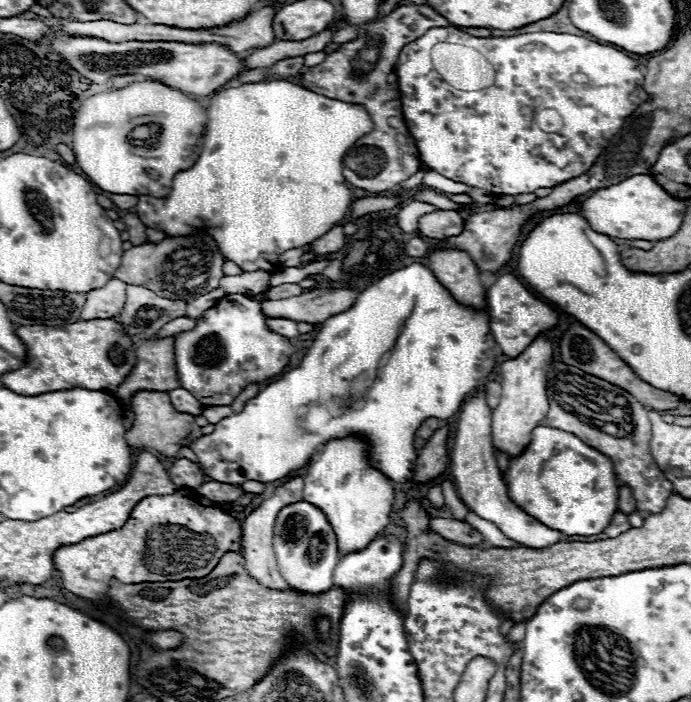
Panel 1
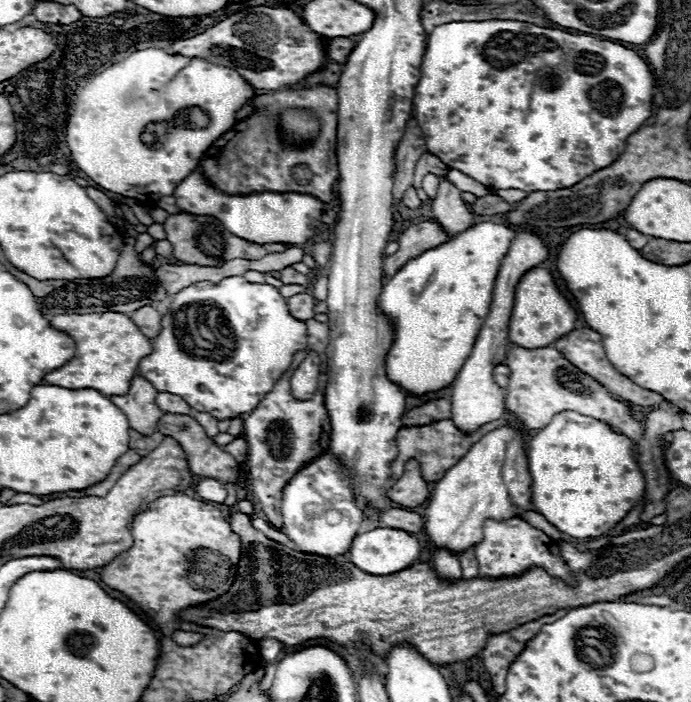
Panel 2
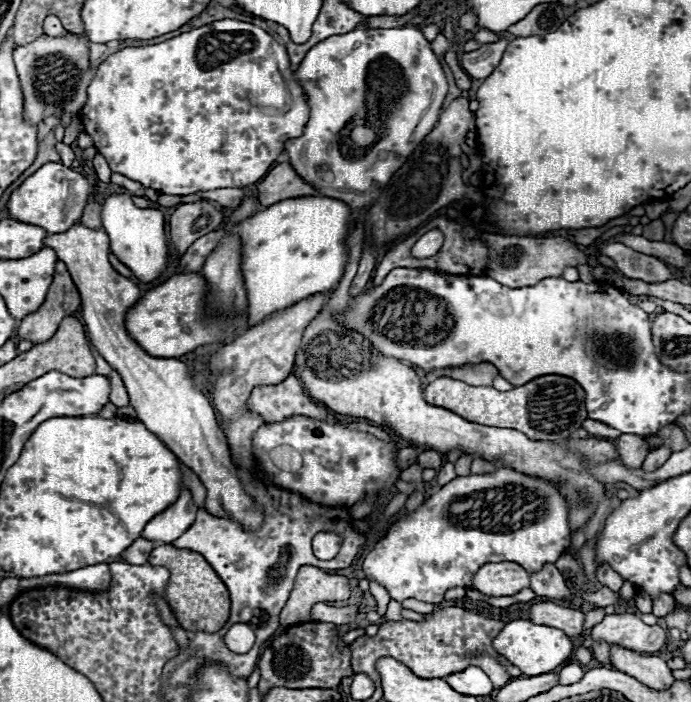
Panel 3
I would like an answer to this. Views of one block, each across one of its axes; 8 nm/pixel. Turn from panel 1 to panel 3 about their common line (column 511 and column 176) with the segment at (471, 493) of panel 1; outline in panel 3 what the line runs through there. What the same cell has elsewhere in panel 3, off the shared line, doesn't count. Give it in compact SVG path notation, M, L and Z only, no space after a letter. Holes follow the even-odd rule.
M182 488L178 500L170 504L164 512L156 514L144 528L142 536L148 536L148 540L166 542L180 538L194 522L196 518L196 504L192 502L192 494L188 488Z

